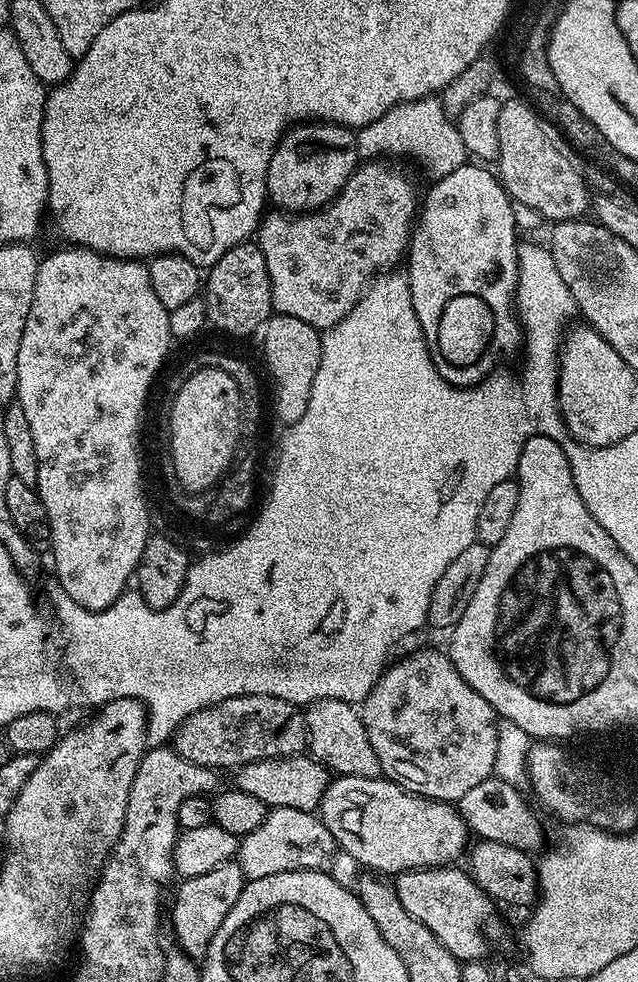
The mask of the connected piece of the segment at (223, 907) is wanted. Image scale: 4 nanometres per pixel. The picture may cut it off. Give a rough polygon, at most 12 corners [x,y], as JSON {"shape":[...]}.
{"shape":[[230,859],[181,879],[171,931],[203,958],[246,877]]}

